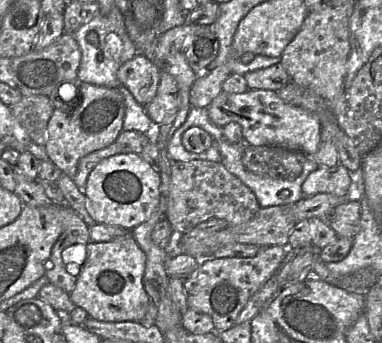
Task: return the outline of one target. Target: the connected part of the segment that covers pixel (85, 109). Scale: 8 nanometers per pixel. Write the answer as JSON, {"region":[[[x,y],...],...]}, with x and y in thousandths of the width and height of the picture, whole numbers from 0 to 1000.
{"region":[[[207,242],[207,292],[183,329],[144,318],[126,353],[126,405],[115,423],[134,466],[165,510],[194,513],[207,469],[225,452],[304,414],[322,382],[325,283],[312,259]]]}

